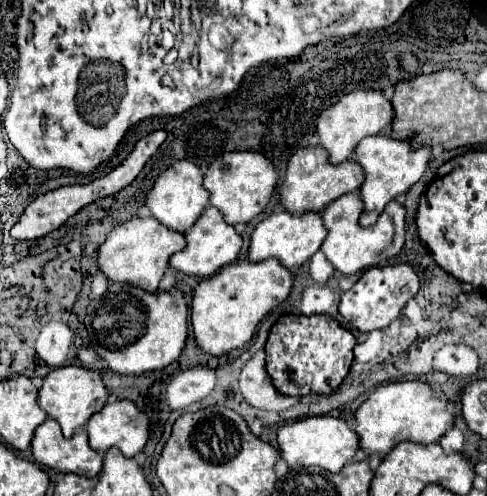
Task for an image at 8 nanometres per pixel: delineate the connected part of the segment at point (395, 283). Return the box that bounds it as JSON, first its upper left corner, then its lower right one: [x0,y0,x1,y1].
[339,264,419,332]

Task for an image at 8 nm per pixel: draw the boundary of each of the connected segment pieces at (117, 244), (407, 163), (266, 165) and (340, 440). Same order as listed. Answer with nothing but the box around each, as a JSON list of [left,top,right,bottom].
[[99,218,187,292],[355,134,431,226],[203,150,279,224],[277,416,359,472]]

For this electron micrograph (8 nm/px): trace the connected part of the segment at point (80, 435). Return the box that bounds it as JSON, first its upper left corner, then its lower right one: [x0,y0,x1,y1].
[31,418,103,478]

